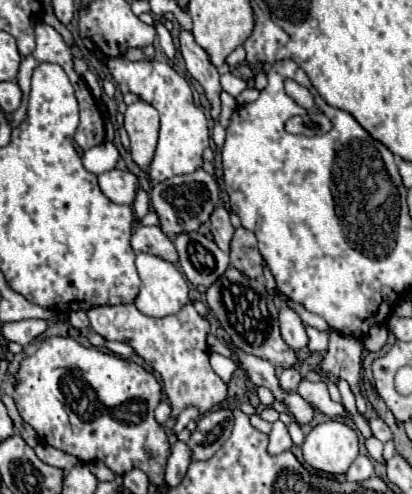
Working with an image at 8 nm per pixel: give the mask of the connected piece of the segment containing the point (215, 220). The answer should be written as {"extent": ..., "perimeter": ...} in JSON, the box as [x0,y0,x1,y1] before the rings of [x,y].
{"extent":[210,206,234,254],"perimeter":[[[218,206],[212,216],[210,216],[210,222],[212,222],[212,236],[214,236],[214,242],[218,244],[220,250],[224,250],[226,254],[230,252],[230,240],[232,240],[232,234],[234,234],[234,226],[230,224],[230,216],[228,216],[228,210],[224,206]]]}

